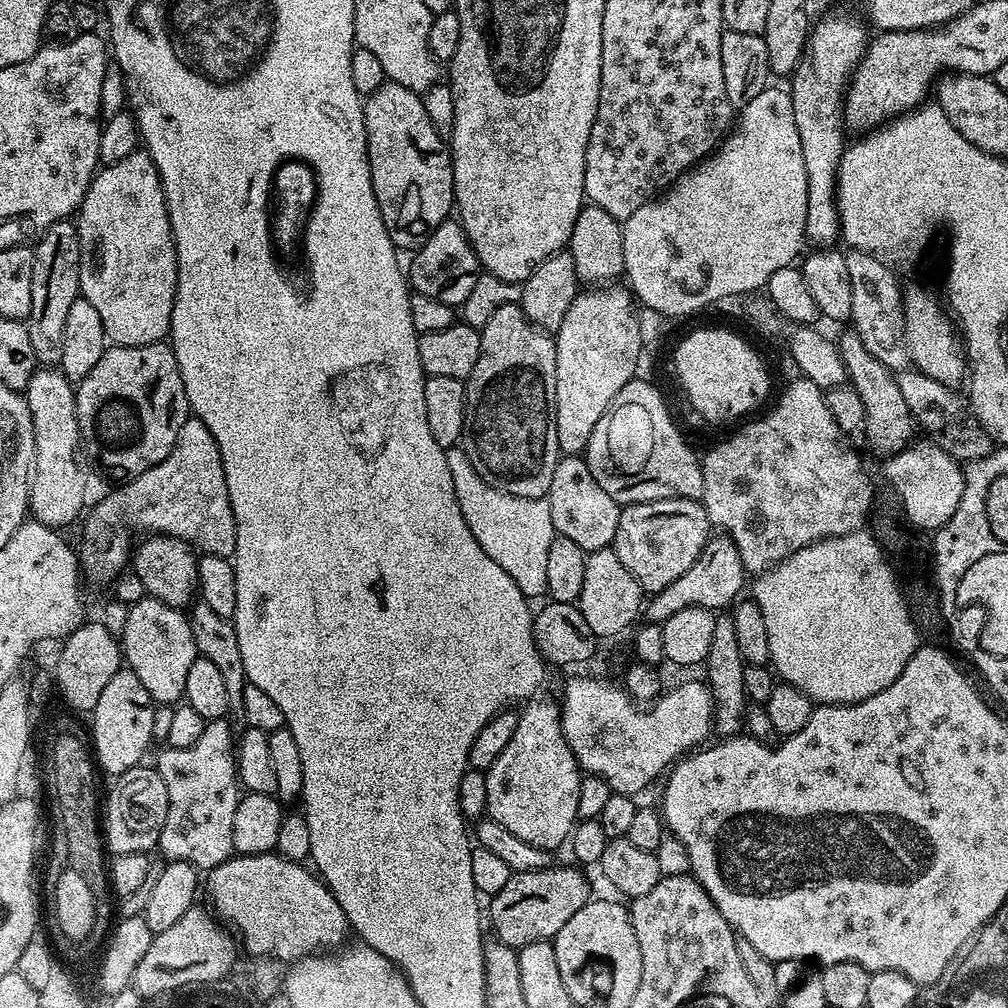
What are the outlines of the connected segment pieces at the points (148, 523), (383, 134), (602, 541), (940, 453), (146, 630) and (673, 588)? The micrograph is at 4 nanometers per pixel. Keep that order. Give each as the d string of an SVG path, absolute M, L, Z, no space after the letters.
M189 418L182 422L182 430L178 430L178 438L170 450L170 454L154 467L131 477L127 482L116 486L113 492L108 492L96 505L91 505L90 511L83 517L84 541L78 544L78 555L82 572L98 583L104 584L116 580L129 567L130 553L134 548L132 531L140 534L163 534L184 540L193 549L209 556L232 558L236 555L236 523L234 510L226 490L226 474L222 466L222 458L218 450L218 442L202 421Z
M385 82L363 101L374 198L397 249L417 250L454 212L452 153L438 134L423 99L401 84Z
M561 455L554 466L546 499L556 535L570 538L570 542L582 546L586 554L609 547L615 541L621 505L616 504L614 498L602 490L602 486L598 486L583 455Z
M931 439L919 440L887 457L886 480L888 484L895 481L897 488L903 492L903 505L906 506L904 512L908 515L908 521L917 529L935 530L950 519L954 510L958 510L958 502L962 502L964 468L961 461L943 443L933 442Z
M146 598L129 607L126 630L122 637L122 660L130 671L138 674L142 686L146 686L146 694L150 694L150 698L157 705L172 706L183 701L186 690L186 674L190 671L190 662L194 662L197 655L194 634L188 625L187 615L181 609L171 608L166 606L166 602L151 598Z
M713 535L702 550L702 554L698 554L694 566L690 566L690 570L686 570L682 578L670 582L670 586L655 593L647 601L647 619L651 623L663 625L664 621L670 618L670 614L678 614L678 610L687 608L727 609L741 595L739 592L744 588L744 579L746 579L746 573L742 558L738 554L738 546L734 546L734 542L726 535Z

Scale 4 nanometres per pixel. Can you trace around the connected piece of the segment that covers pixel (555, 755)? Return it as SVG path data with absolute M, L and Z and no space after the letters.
M533 698L519 709L518 726L514 726L510 743L484 772L487 815L494 822L502 822L502 826L522 838L522 842L553 850L571 837L578 823L582 769L564 737L561 705L540 699Z

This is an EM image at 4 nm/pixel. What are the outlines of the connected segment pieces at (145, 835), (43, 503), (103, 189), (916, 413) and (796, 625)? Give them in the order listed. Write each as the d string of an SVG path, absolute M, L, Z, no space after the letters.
M137 766L126 770L122 775L115 777L111 782L112 789L108 792L108 801L102 804L102 835L106 841L109 853L121 856L122 854L148 854L159 845L162 826L166 826L166 782L162 782L162 774L156 772L155 767Z
M40 366L30 378L26 399L34 424L36 447L36 459L28 485L30 516L47 528L60 530L76 515L79 517L89 503L88 476L80 465L82 441L76 417L76 389L73 381L59 367Z
M137 150L120 162L105 164L92 178L78 209L80 235L98 237L102 243L100 268L90 278L80 277L82 299L90 302L102 317L104 335L121 348L159 344L169 335L176 297L176 243L170 230L162 182L150 154Z
M908 366L905 372L897 371L895 378L898 390L902 390L902 399L906 402L906 406L910 406L910 412L917 425L923 431L925 428L926 431L933 432L928 434L951 446L961 461L977 460L994 450L992 431L984 425L980 413L972 407L971 399L963 391L922 374L915 366Z
M835 536L829 540L819 540L786 559L771 565L767 572L759 573L755 577L756 585L750 588L751 599L755 600L758 610L762 610L762 618L766 621L766 635L770 637L770 664L775 675L781 681L798 690L802 690L817 705L821 704L857 704L890 686L902 670L906 670L906 662L916 651L912 648L912 628L906 626L906 617L898 606L896 588L888 588L888 572L880 572L880 556L872 556L872 540L867 538L849 538L838 540Z

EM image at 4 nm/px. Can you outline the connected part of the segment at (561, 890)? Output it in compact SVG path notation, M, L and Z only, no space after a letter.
M549 866L530 870L529 872L513 872L510 882L498 890L498 894L491 897L486 908L486 916L492 919L492 928L496 931L495 939L499 943L519 950L522 946L530 946L530 942L552 940L586 906L590 899L588 880L581 869L555 868Z

